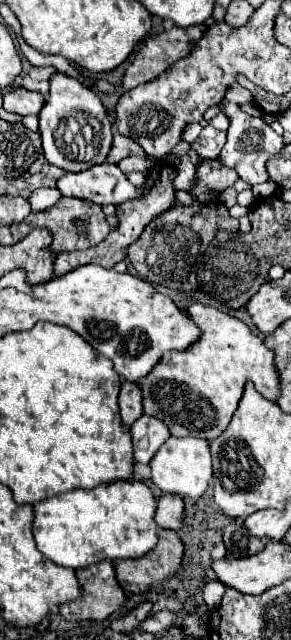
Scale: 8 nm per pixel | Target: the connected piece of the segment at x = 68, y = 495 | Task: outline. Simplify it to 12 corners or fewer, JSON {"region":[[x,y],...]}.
{"region":[[141,481],[33,505],[37,549],[79,569],[157,543]]}

